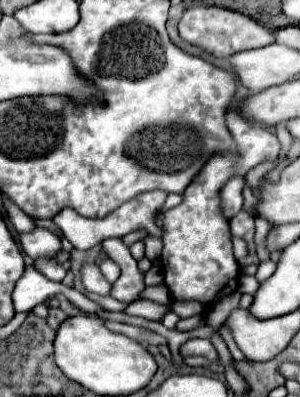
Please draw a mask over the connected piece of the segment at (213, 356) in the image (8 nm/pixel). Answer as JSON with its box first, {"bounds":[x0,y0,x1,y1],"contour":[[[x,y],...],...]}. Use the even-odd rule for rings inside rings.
{"bounds":[181,340,219,364],"contour":[[[187,340],[183,346],[181,346],[181,354],[187,356],[187,354],[197,354],[197,356],[203,356],[207,358],[209,362],[213,364],[219,364],[219,354],[217,350],[213,348],[213,344],[209,340]]]}

